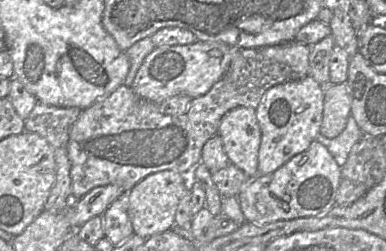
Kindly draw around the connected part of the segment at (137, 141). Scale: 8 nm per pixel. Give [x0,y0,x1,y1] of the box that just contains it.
[67,41,310,200]

